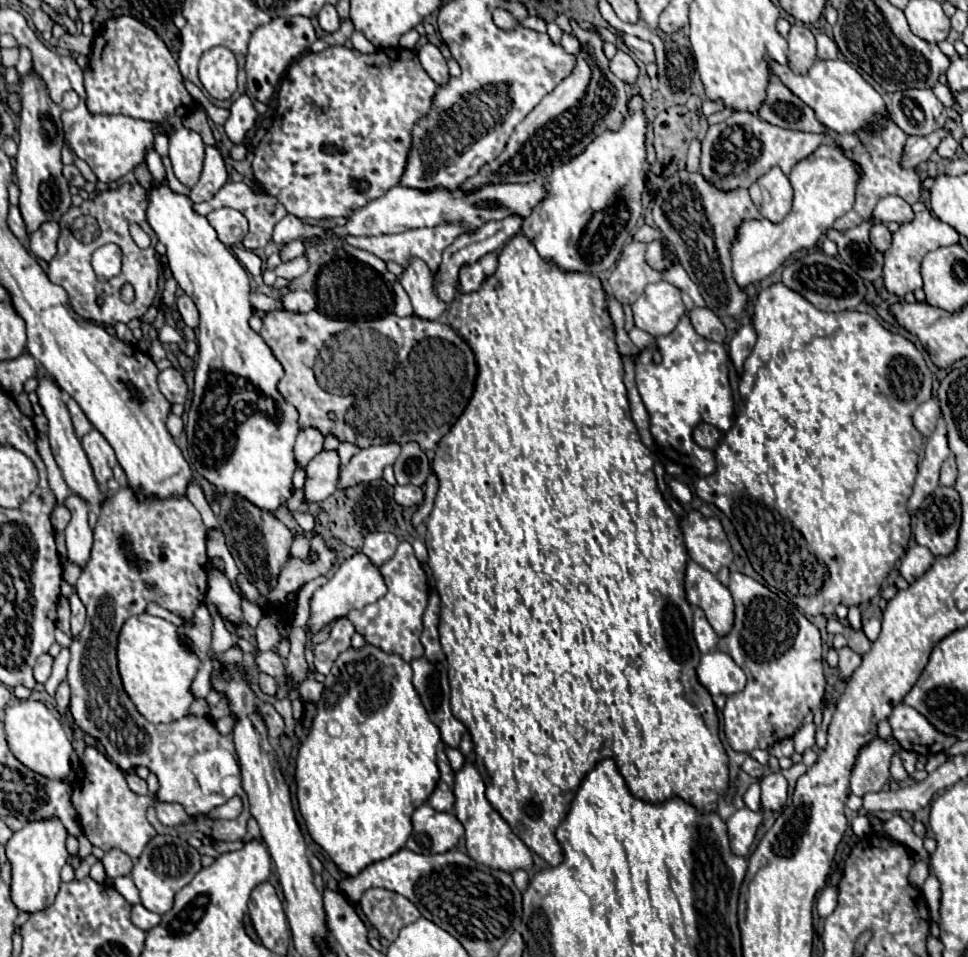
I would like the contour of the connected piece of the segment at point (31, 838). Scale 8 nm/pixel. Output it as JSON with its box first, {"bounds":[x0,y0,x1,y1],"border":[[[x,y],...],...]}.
{"bounds":[6,820,68,912],"border":[[[40,820],[28,822],[22,830],[14,832],[14,836],[6,844],[6,856],[12,866],[12,884],[10,884],[10,898],[20,912],[40,912],[48,908],[58,890],[60,890],[60,870],[68,862],[66,852],[66,828],[56,820]]]}

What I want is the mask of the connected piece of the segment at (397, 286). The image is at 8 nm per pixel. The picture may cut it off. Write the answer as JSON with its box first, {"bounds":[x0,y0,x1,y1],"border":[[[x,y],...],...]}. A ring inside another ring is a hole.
{"bounds":[392,282,413,317],"border":[[[395,282],[393,284],[393,291],[395,294],[395,302],[394,308],[392,308],[392,312],[400,317],[412,315],[413,308],[410,299],[399,282]]]}

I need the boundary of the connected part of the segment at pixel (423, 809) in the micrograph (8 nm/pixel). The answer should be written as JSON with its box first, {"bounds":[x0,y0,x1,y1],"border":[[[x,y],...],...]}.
{"bounds":[406,804,464,854],"border":[[[422,804],[412,816],[414,830],[406,842],[406,848],[418,854],[440,854],[452,850],[464,834],[464,826],[450,812],[438,812],[428,804]]]}

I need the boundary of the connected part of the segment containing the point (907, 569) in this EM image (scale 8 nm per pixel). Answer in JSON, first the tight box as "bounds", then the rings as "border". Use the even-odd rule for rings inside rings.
{"bounds":[900,544,934,584],"border":[[[910,544],[910,548],[906,550],[902,564],[900,564],[900,574],[906,578],[908,584],[912,584],[916,578],[920,578],[934,562],[934,556],[928,548],[918,546],[918,544]]]}

